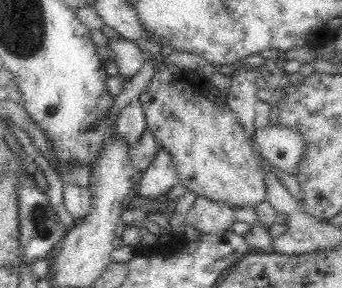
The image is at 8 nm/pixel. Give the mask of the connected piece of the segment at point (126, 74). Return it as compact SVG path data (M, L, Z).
M121 38L108 40L108 47L114 53L114 61L118 64L118 78L130 80L140 69L146 56L134 41Z

